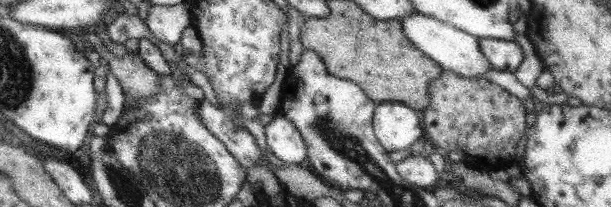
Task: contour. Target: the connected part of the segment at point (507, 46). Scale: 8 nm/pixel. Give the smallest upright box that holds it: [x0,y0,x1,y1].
[478,38,523,73]

